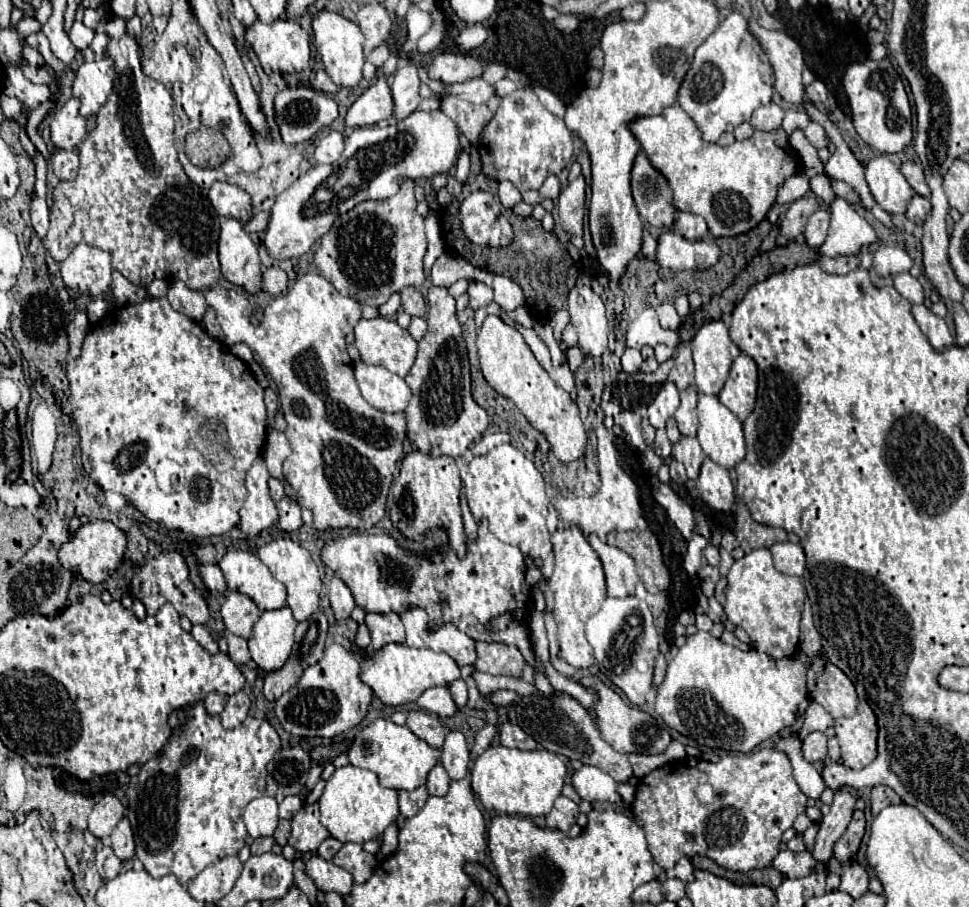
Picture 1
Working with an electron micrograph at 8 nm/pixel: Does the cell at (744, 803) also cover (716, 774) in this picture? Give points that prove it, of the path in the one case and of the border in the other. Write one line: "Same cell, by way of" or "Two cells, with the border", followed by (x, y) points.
Same cell, by way of (733, 786)

